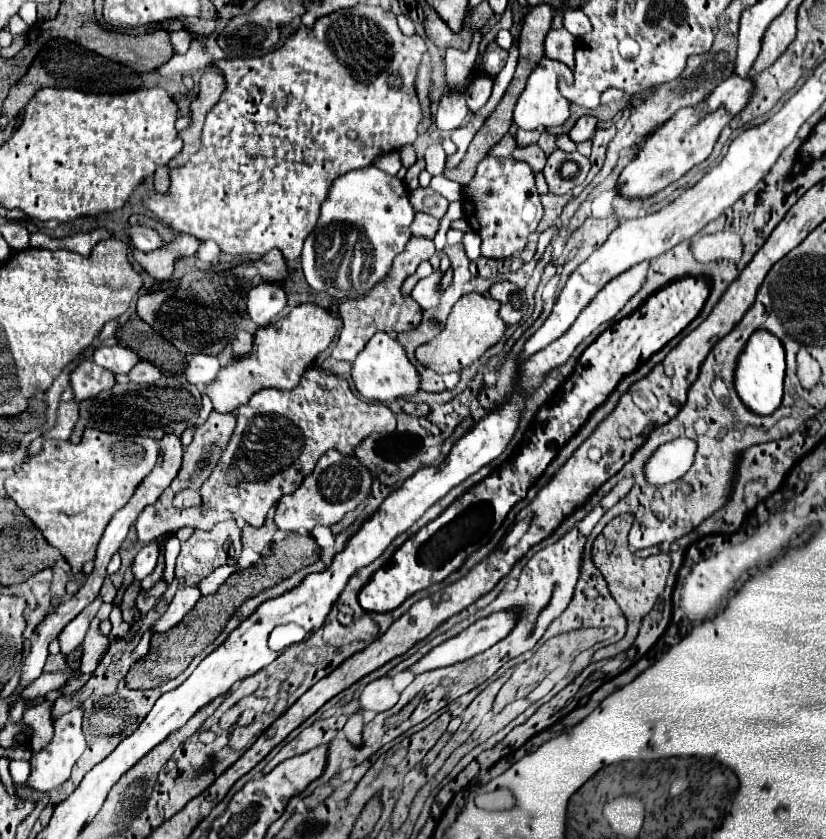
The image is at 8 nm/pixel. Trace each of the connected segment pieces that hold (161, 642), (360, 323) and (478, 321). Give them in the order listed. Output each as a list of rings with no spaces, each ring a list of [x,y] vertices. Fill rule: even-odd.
[[[281,539],[277,543],[277,549],[273,547],[271,553],[267,553],[265,557],[261,557],[259,563],[247,567],[247,569],[241,569],[237,573],[233,573],[233,577],[229,577],[219,589],[217,593],[213,595],[207,595],[207,597],[201,597],[197,601],[197,605],[183,617],[183,621],[179,625],[175,625],[173,629],[165,631],[165,633],[155,633],[151,637],[151,649],[149,653],[135,661],[125,677],[125,683],[129,689],[155,689],[175,677],[179,677],[187,665],[193,661],[193,657],[197,653],[201,653],[207,645],[211,645],[219,633],[225,629],[229,617],[235,613],[235,609],[245,603],[249,597],[261,593],[263,589],[267,587],[273,587],[275,583],[283,581],[285,577],[291,577],[295,571],[299,571],[301,567],[305,565],[311,565],[319,559],[319,553],[321,549],[315,545],[315,541],[309,545],[309,557],[305,557],[305,553],[297,553],[297,549],[289,543],[289,539]]]
[[[413,235],[407,243],[407,247],[395,257],[391,271],[385,275],[385,279],[381,279],[367,295],[357,297],[357,299],[345,299],[339,303],[339,315],[343,317],[343,329],[339,333],[339,341],[333,347],[331,355],[337,361],[353,361],[355,355],[359,355],[359,351],[365,349],[367,341],[377,333],[377,331],[385,331],[385,333],[401,333],[401,331],[409,331],[415,329],[421,323],[421,313],[423,309],[413,301],[411,295],[403,295],[401,287],[405,283],[405,279],[409,275],[413,275],[419,267],[421,261],[429,259],[435,253],[435,245],[431,239],[425,237],[417,237]]]
[[[469,293],[469,295],[461,297],[453,305],[445,329],[435,339],[431,339],[429,343],[415,349],[417,361],[423,367],[429,367],[439,375],[445,375],[445,373],[451,373],[451,371],[461,371],[463,367],[469,367],[491,345],[495,345],[505,333],[505,323],[497,315],[497,309],[499,309],[497,301],[491,299],[489,295]]]

